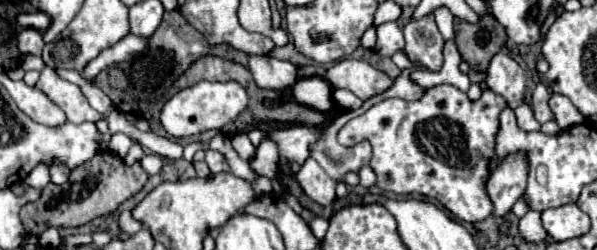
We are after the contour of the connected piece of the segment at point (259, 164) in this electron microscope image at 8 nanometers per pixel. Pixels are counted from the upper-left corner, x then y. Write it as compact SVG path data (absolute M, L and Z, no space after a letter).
M262 142L258 146L256 158L254 158L254 170L268 178L274 178L278 174L278 148L274 144Z

